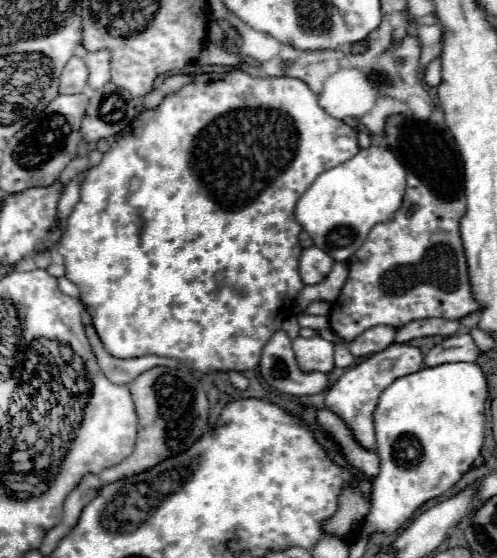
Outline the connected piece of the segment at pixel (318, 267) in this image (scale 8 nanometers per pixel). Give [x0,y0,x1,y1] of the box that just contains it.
[299,247,335,285]

